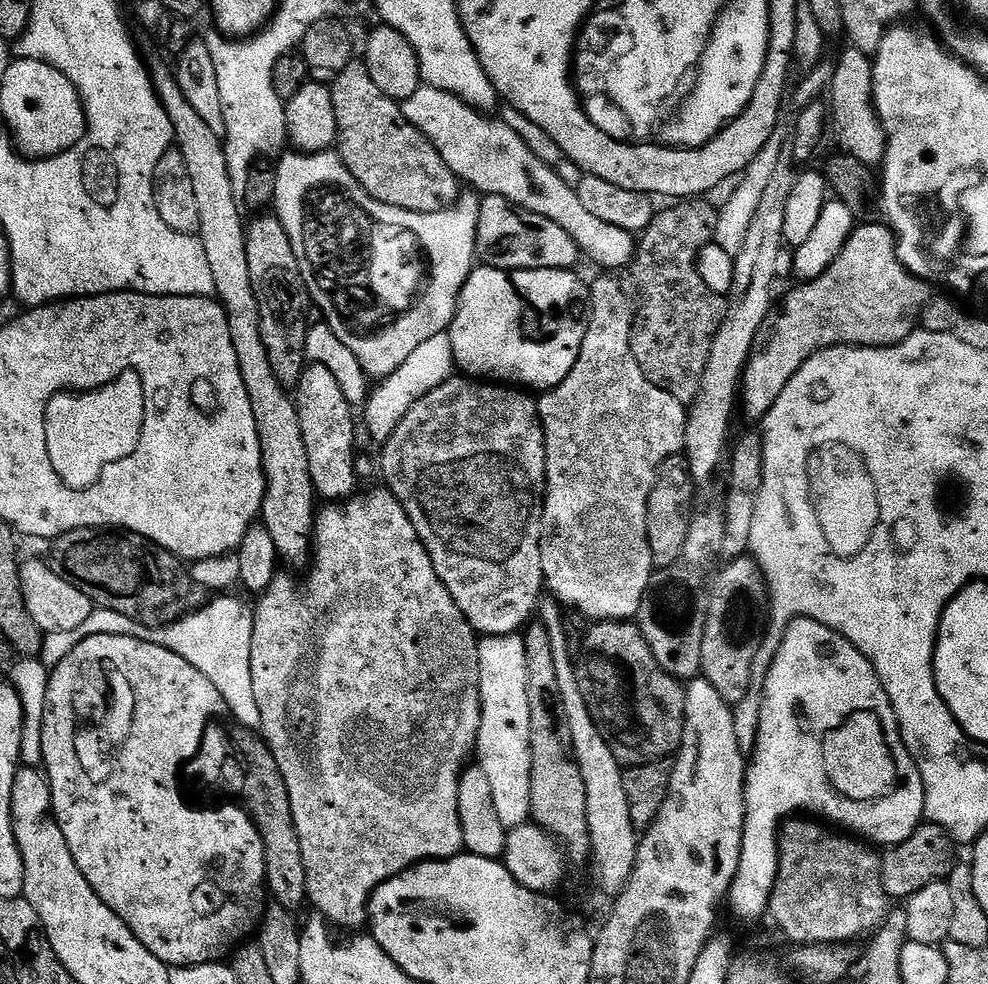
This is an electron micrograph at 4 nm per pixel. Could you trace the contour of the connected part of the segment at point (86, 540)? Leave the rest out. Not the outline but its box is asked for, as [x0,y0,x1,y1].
[50,528,194,628]

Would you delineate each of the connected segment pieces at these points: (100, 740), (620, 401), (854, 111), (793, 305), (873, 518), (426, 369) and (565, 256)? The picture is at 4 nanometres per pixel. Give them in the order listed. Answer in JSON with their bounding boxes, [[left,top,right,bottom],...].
[[42,636,266,966],[538,274,688,622],[832,47,888,167],[738,222,933,422],[805,440,884,558],[362,333,456,442],[476,195,581,272]]

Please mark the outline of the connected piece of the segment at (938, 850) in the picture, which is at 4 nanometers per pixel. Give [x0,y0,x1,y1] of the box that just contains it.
[880,823,958,902]

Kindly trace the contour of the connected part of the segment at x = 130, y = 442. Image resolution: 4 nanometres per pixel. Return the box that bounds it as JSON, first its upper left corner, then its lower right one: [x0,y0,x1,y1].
[46,372,146,489]

